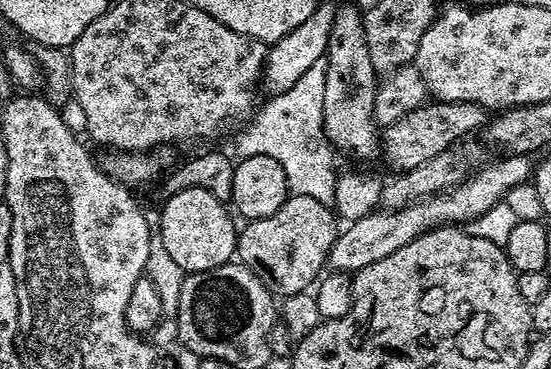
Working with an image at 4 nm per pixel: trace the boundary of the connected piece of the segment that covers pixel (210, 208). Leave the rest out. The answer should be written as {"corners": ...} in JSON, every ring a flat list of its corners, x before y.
{"corners":[[193,187,176,193,160,207,164,246,185,273,207,271,231,262,238,245,238,231,230,220,227,204,220,202,208,189]]}

